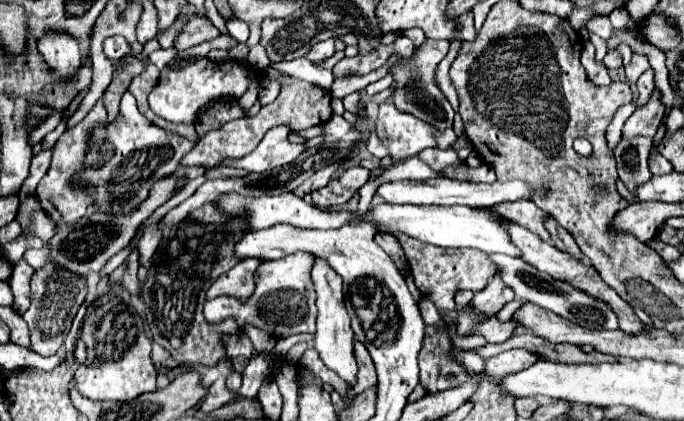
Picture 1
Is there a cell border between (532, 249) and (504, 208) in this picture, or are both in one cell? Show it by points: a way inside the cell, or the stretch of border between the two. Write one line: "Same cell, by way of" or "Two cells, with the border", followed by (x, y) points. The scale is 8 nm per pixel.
Two cells, with the border (509, 223), (515, 222), (517, 225), (521, 225), (521, 227), (531, 231), (531, 233), (538, 235), (539, 239), (550, 242)

